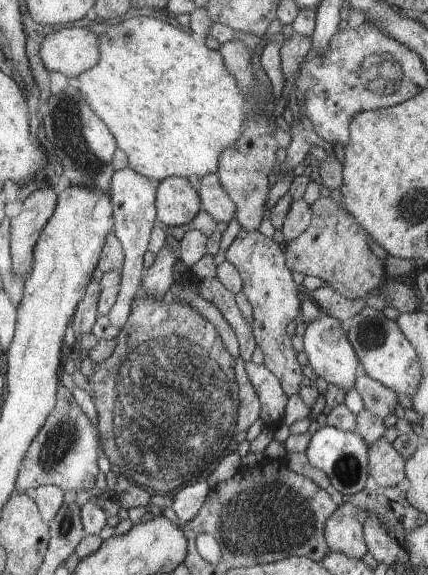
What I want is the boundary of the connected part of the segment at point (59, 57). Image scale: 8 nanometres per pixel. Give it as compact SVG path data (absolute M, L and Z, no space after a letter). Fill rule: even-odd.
M63 27L59 31L45 35L45 39L39 45L39 55L41 55L45 69L59 72L74 81L83 71L96 67L97 63L100 62L100 36L88 28Z

